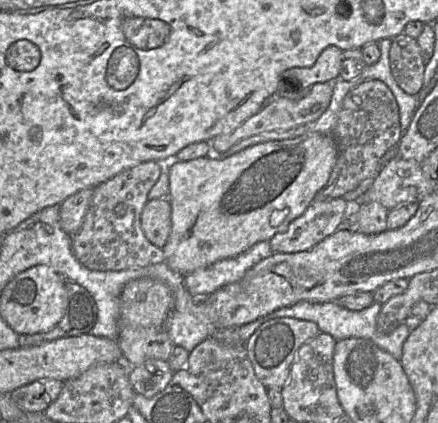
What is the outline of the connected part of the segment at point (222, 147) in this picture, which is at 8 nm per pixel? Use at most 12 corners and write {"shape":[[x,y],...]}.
{"shape":[[332,82],[316,83],[299,100],[274,96],[231,133],[211,142],[224,154],[245,138],[289,130],[327,109]]}

